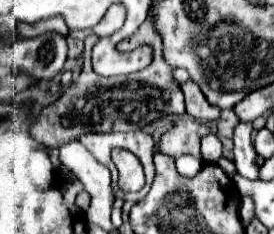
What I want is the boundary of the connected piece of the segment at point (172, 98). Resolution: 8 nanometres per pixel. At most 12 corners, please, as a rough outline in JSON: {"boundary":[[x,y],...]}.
{"boundary":[[146,21],[124,39],[148,43],[150,67],[80,77],[30,127],[46,147],[90,133],[138,131],[184,115],[184,95]]}

